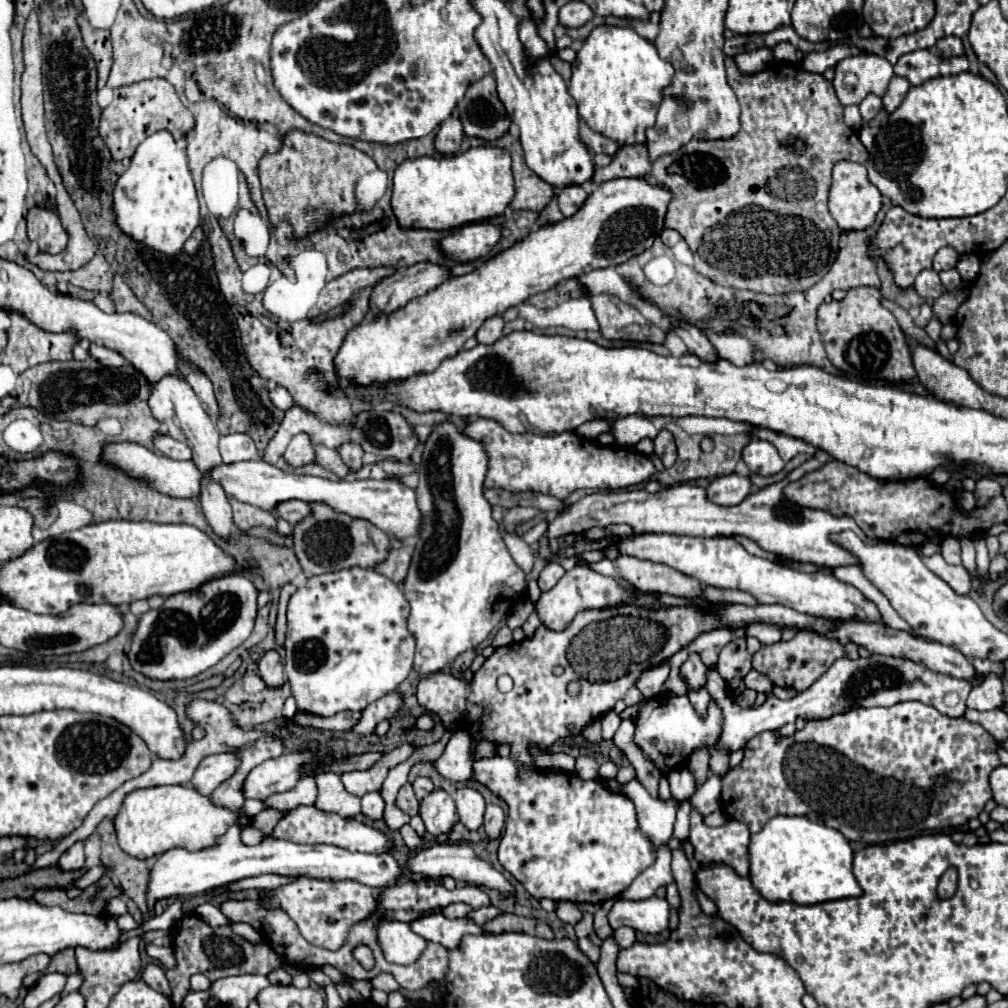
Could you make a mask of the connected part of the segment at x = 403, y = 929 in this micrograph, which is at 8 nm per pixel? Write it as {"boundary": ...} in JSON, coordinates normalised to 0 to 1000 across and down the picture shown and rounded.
{"boundary":[[[381,913],[375,917],[375,937],[389,956],[409,956],[423,940],[423,933],[407,923],[401,915]]]}

